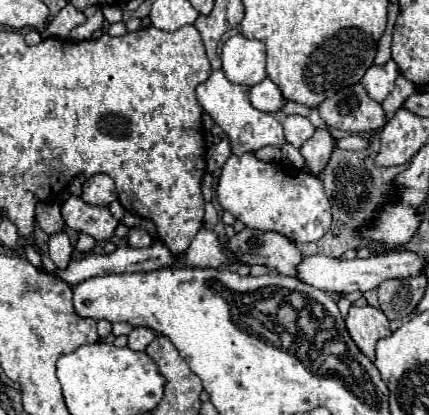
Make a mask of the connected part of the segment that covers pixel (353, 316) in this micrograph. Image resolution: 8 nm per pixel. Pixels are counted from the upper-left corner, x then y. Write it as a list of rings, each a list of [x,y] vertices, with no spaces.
[[[353,306],[349,310],[345,324],[347,324],[349,336],[369,360],[375,360],[377,340],[391,336],[387,316],[379,308],[373,308],[373,306],[363,306],[363,308]]]

